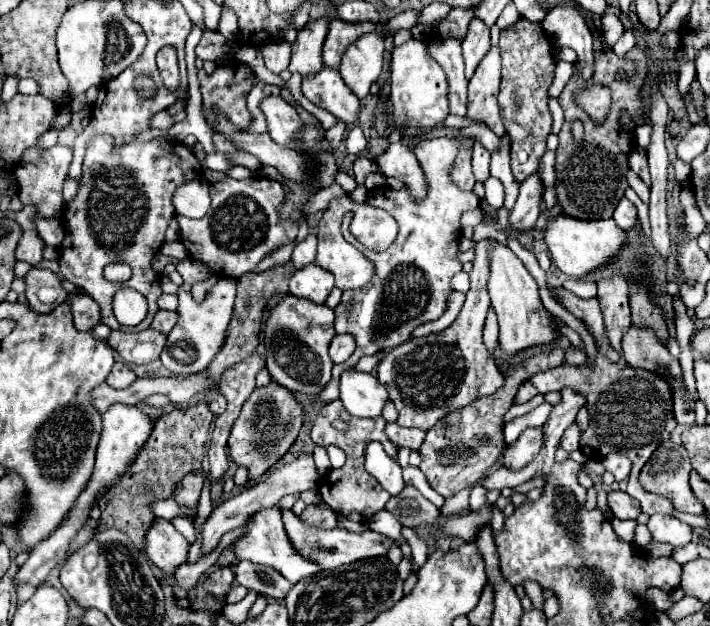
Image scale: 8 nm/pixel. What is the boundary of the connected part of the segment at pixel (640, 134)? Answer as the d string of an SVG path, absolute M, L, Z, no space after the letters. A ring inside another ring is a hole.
M640 125L640 129L636 129L636 143L646 151L650 145L650 135L652 135L652 125Z

